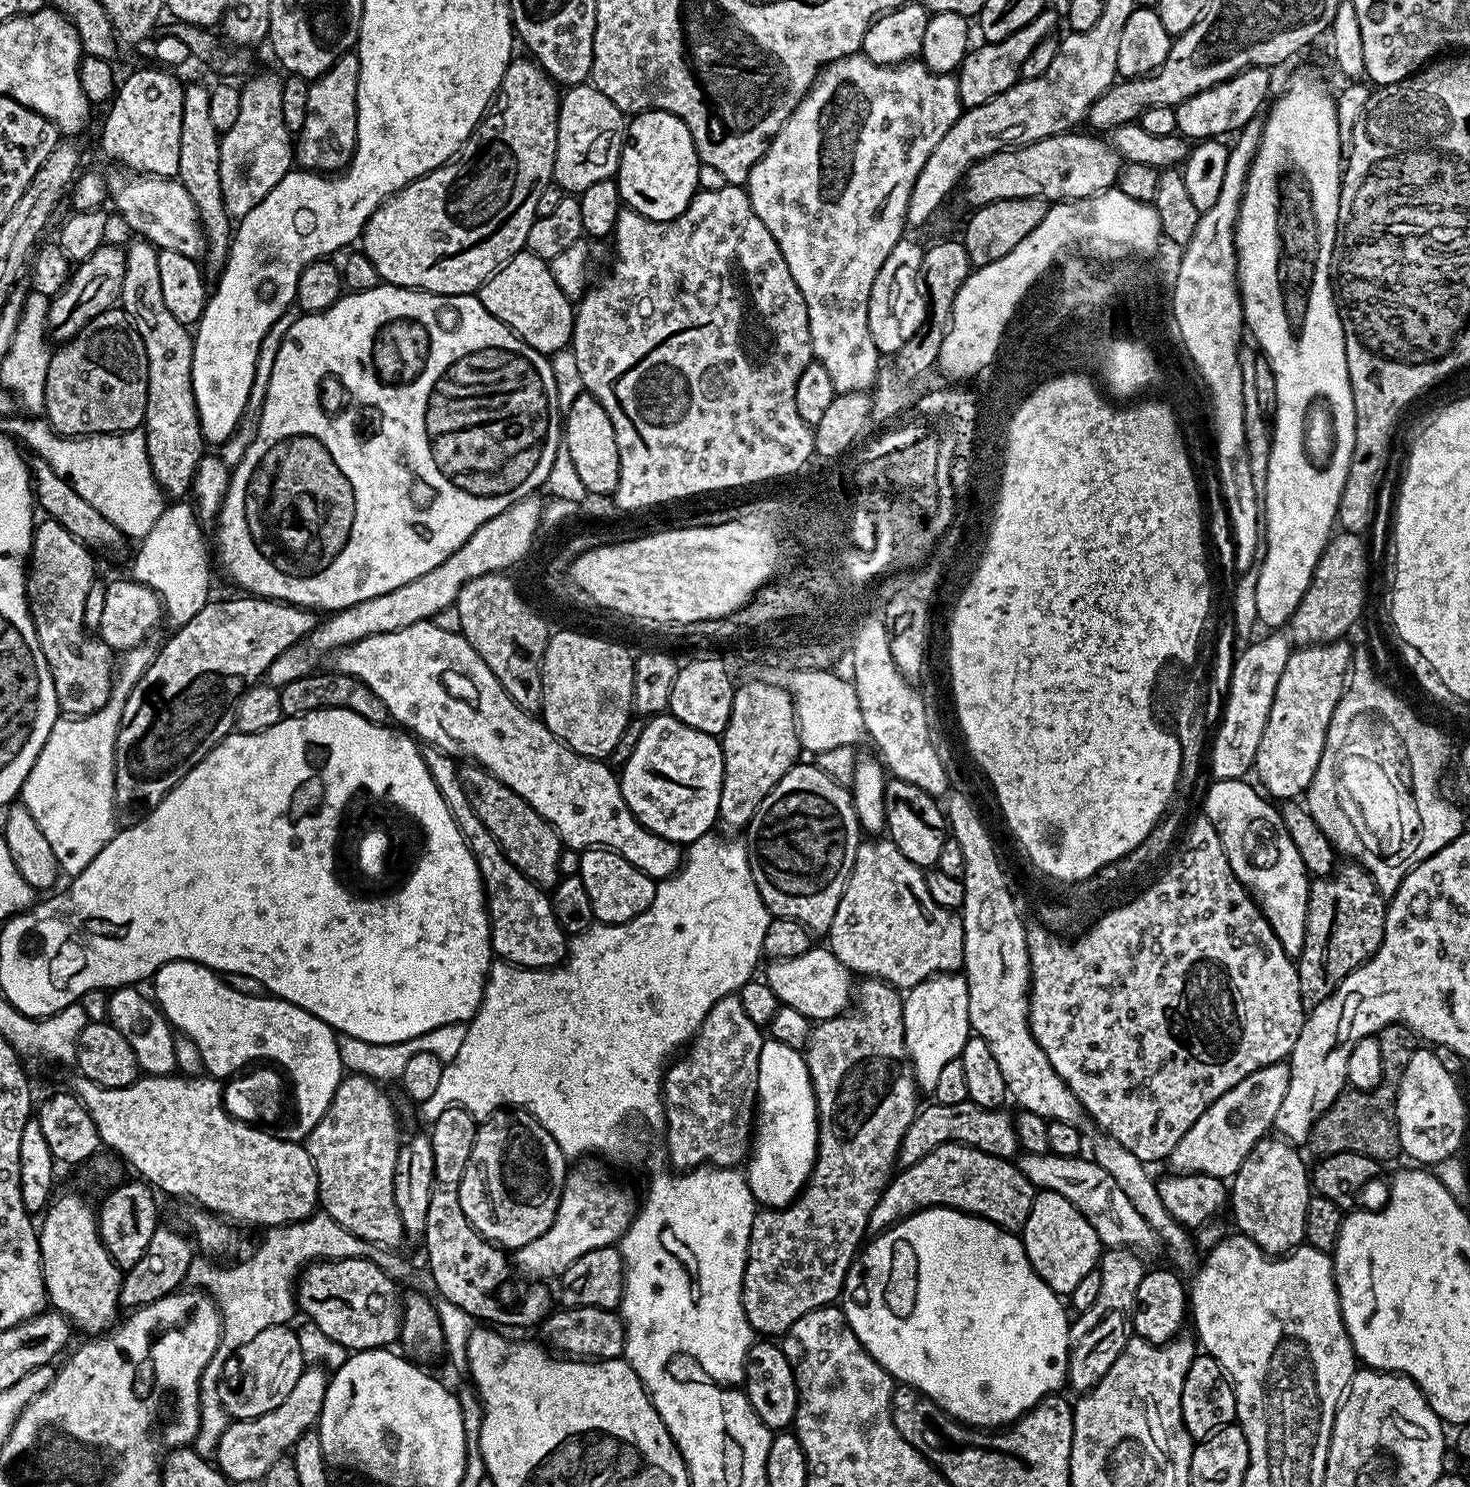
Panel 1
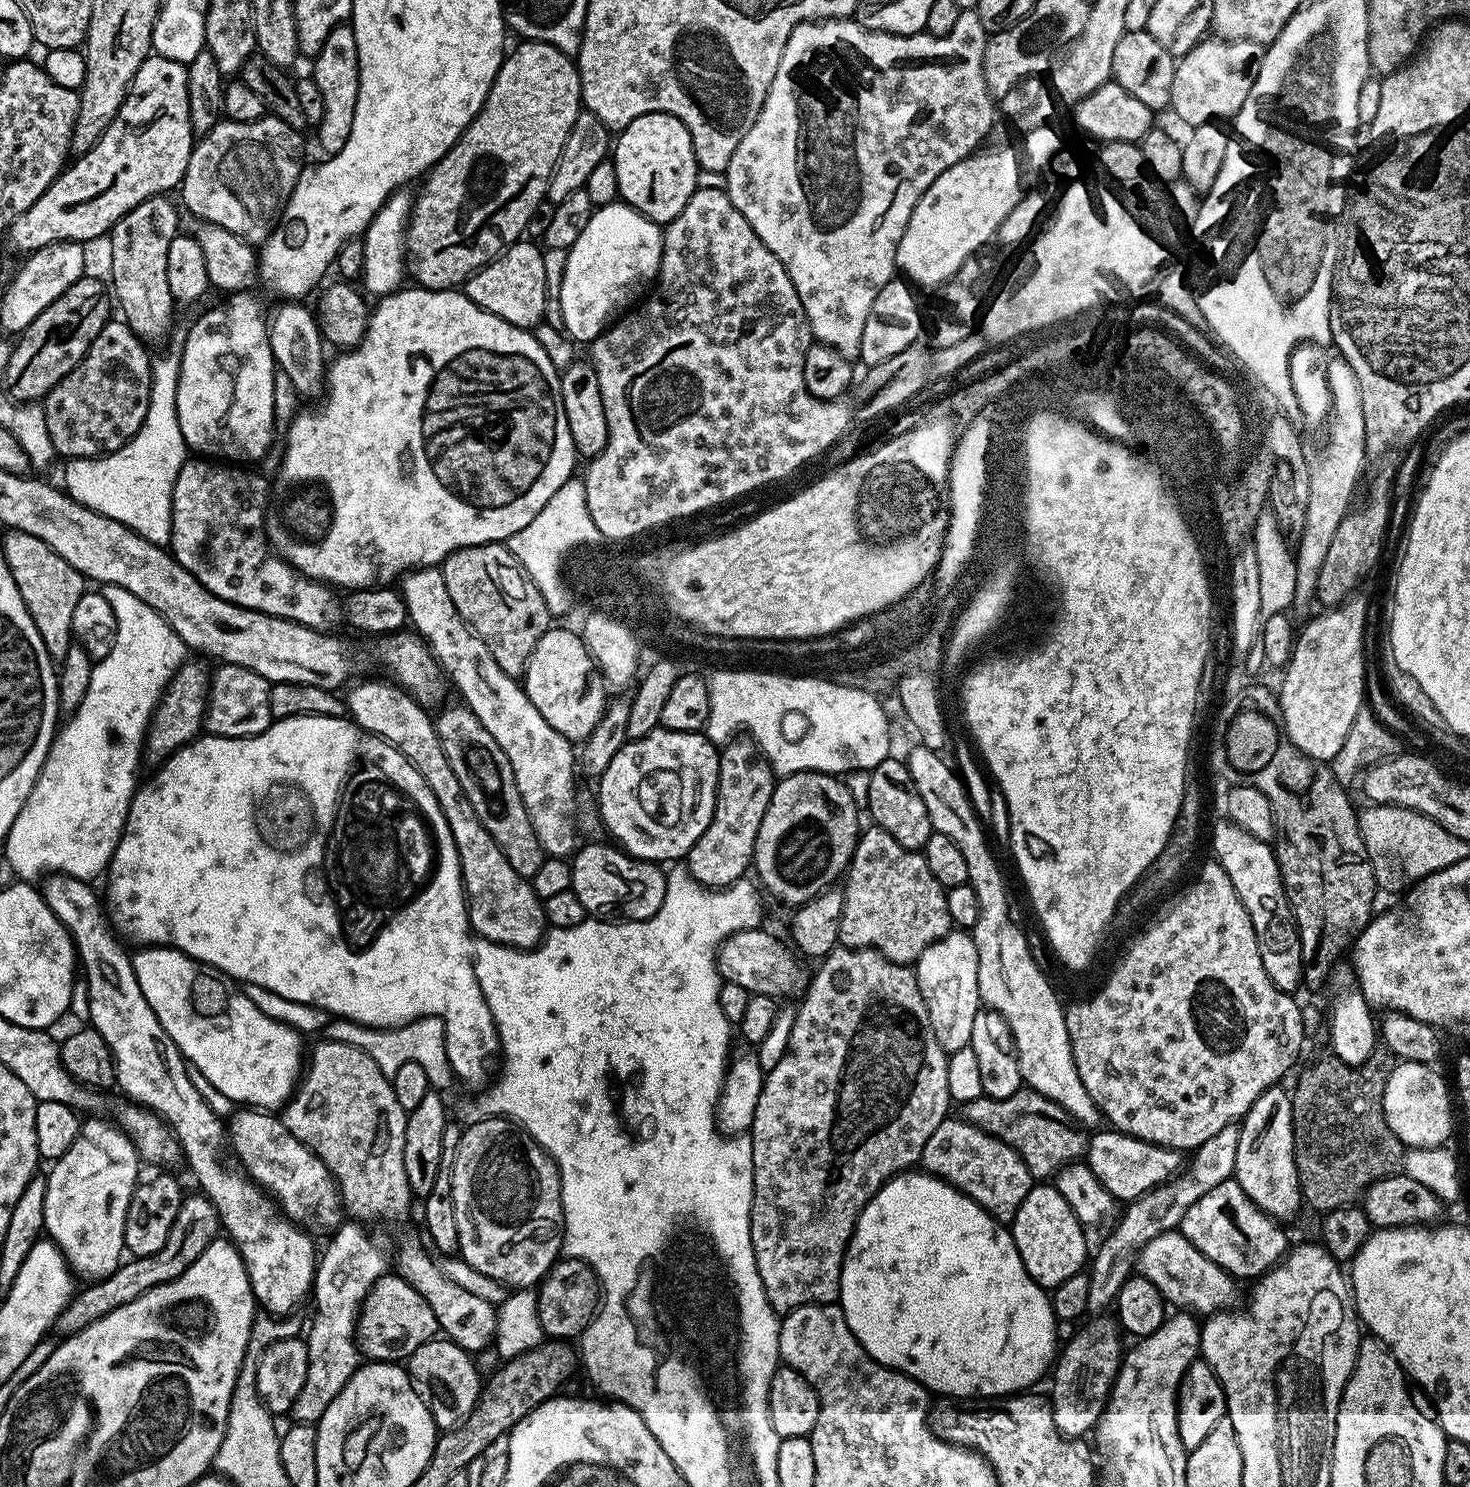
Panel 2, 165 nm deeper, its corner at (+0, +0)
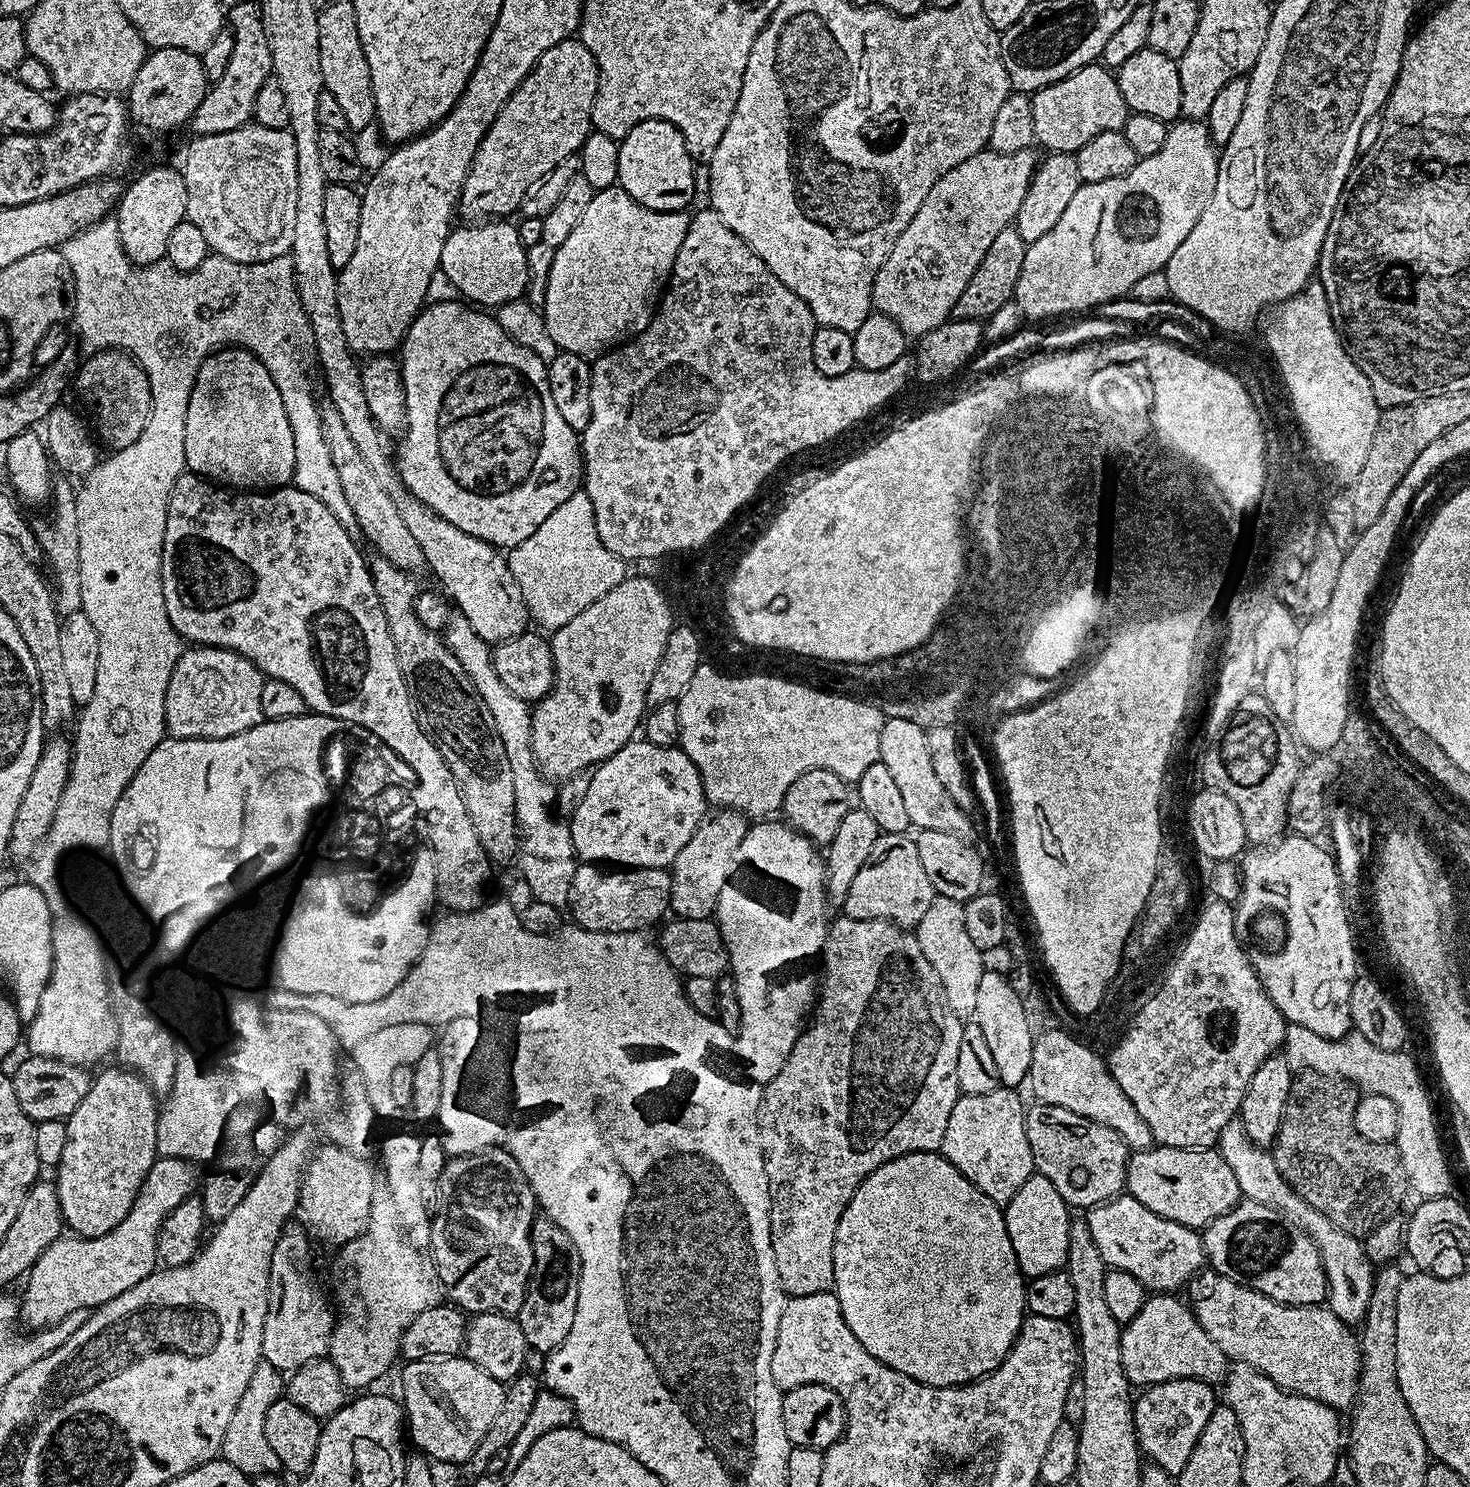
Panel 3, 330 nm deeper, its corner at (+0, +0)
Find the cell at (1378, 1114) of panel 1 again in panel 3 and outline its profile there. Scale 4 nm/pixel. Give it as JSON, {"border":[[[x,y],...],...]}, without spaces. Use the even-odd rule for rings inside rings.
{"border":[[[1304,1070],[1299,1074],[1293,1075],[1290,1094],[1286,1098],[1286,1110],[1282,1114],[1280,1132],[1276,1135],[1276,1143],[1271,1145],[1270,1148],[1274,1162],[1278,1166],[1282,1178],[1286,1178],[1288,1185],[1290,1185],[1307,1204],[1314,1206],[1314,1210],[1318,1210],[1326,1218],[1330,1218],[1330,1222],[1334,1222],[1334,1226],[1346,1230],[1351,1236],[1359,1237],[1363,1237],[1368,1233],[1374,1224],[1379,1224],[1380,1221],[1387,1220],[1389,1216],[1393,1215],[1393,1213],[1397,1211],[1396,1207],[1403,1202],[1404,1195],[1409,1195],[1410,1192],[1408,1179],[1406,1178],[1406,1170],[1400,1157],[1400,1149],[1396,1147],[1395,1143],[1386,1140],[1382,1142],[1370,1142],[1370,1138],[1362,1138],[1362,1134],[1358,1134],[1358,1130],[1354,1126],[1354,1114],[1356,1113],[1356,1107],[1358,1106],[1361,1095],[1361,1089],[1357,1088],[1351,1080],[1345,1080],[1342,1076],[1331,1076],[1329,1072],[1309,1072]]]}

